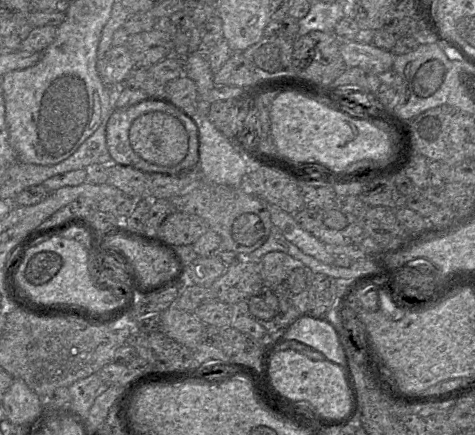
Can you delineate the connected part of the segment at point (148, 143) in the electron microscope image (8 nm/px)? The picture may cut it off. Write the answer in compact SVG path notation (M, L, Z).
M158 111L142 114L132 122L129 142L143 160L167 167L179 165L189 149L189 136L182 122Z

